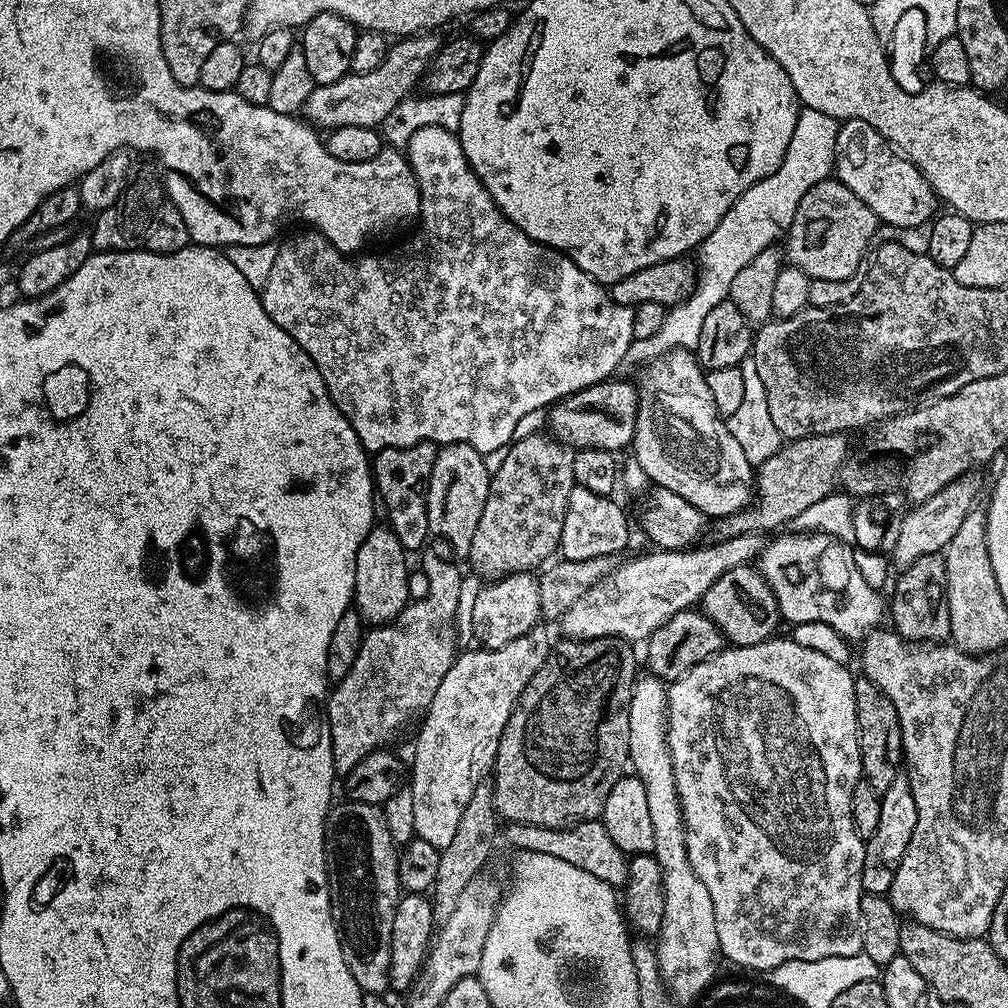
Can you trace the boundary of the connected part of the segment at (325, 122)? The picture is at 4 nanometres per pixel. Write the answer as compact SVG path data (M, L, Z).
M425 30L414 36L406 36L395 41L387 49L384 60L369 72L352 72L338 78L338 82L317 84L310 98L304 103L303 111L313 125L324 130L342 126L366 126L376 128L383 125L385 118L398 106L398 102L413 95L416 83L425 79L430 62L436 56L442 43L441 37L432 30Z

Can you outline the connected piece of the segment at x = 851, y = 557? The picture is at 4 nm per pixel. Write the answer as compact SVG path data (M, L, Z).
M789 531L789 536L769 539L760 549L758 571L766 578L778 602L781 621L789 625L822 622L849 642L863 641L881 627L886 600L862 578L851 543L825 532Z

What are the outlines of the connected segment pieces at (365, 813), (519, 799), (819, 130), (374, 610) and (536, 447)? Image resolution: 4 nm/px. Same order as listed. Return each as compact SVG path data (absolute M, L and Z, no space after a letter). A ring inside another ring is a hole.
M355 802L337 803L331 809L324 823L324 849L328 863L328 889L331 891L332 921L336 924L342 946L342 958L354 974L361 992L384 994L390 985L390 934L394 934L394 914L402 895L398 878L398 846L386 830L383 807Z
M549 656L532 675L526 690L522 690L520 702L514 706L506 722L506 730L502 730L494 771L490 776L492 804L496 807L495 815L508 824L546 826L550 829L569 828L587 820L600 820L603 817L606 794L610 794L608 784L614 784L612 776L619 775L616 768L600 768L600 772L588 775L587 779L584 779L584 784L568 784L568 788L564 788L564 784L552 784L552 780L544 780L544 776L536 776L536 772L532 772L532 768L524 764L524 756L520 756L520 736L524 736L524 716L528 716L528 708L532 708L532 704L536 704L536 700L544 696L544 684L540 684L540 680L550 680L548 664Z
M801 107L798 126L794 126L790 146L786 146L786 156L782 158L778 170L754 182L754 186L750 186L750 190L746 190L746 194L742 194L738 202L726 210L722 222L710 230L698 249L700 260L692 293L688 299L671 305L665 311L662 330L658 330L658 334L645 340L632 341L630 350L626 350L625 365L647 365L649 360L657 360L674 348L696 349L698 334L702 334L702 321L709 316L710 310L714 310L714 306L718 306L718 302L728 299L730 282L734 282L738 270L742 270L746 262L758 258L762 250L773 247L794 222L794 214L798 214L798 202L802 202L806 190L833 175L837 127L838 122L833 116L822 114L822 110Z
M387 526L373 527L362 542L356 555L354 570L355 611L359 612L361 620L368 626L389 624L399 612L409 607L410 597L407 590L407 578L410 571L409 553L405 552L402 542Z
M548 434L513 439L504 453L502 466L491 473L488 481L486 506L482 506L482 518L478 518L478 530L474 530L474 542L470 542L466 557L467 563L472 563L471 571L481 578L499 578L512 572L539 569L545 563L543 560L559 549L570 490L575 487L574 451L569 445Z

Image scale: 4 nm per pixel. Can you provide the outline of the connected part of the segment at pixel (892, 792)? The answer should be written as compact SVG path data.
M904 774L890 782L890 790L881 795L880 801L882 811L878 827L864 842L862 886L865 892L883 896L891 890L894 874L898 874L898 866L902 866L902 854L906 854L906 846L910 846L910 838L914 838L914 826L918 826L918 806L914 806L914 790L910 790L910 782Z

